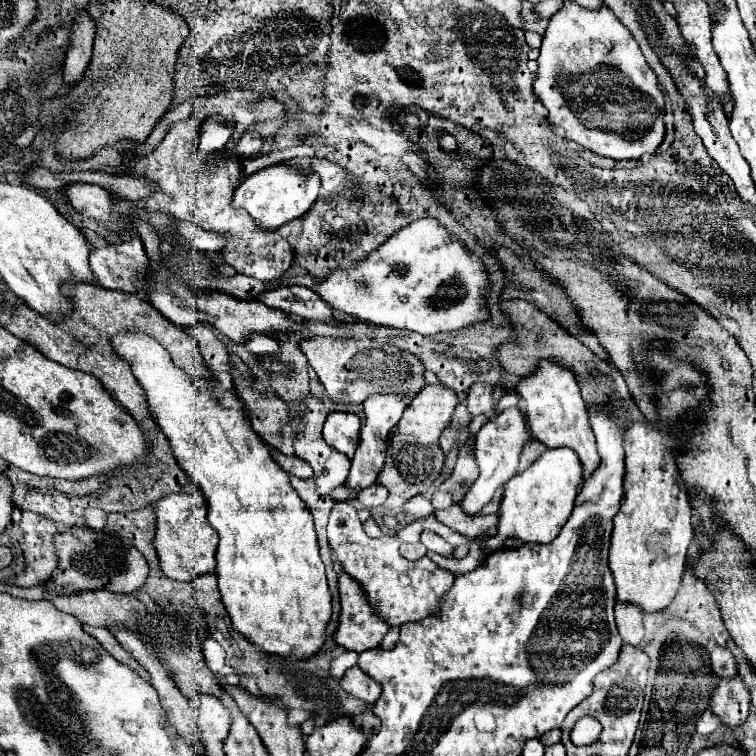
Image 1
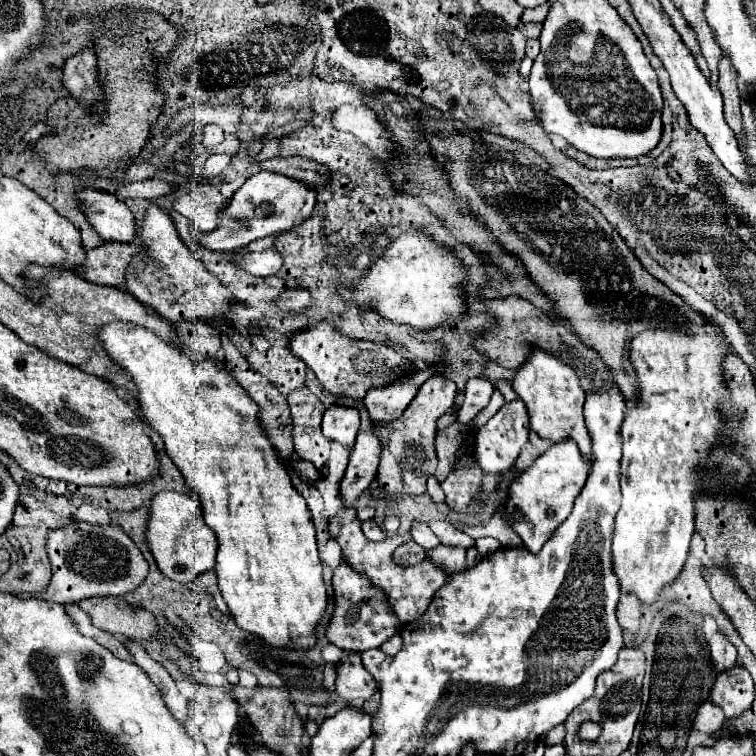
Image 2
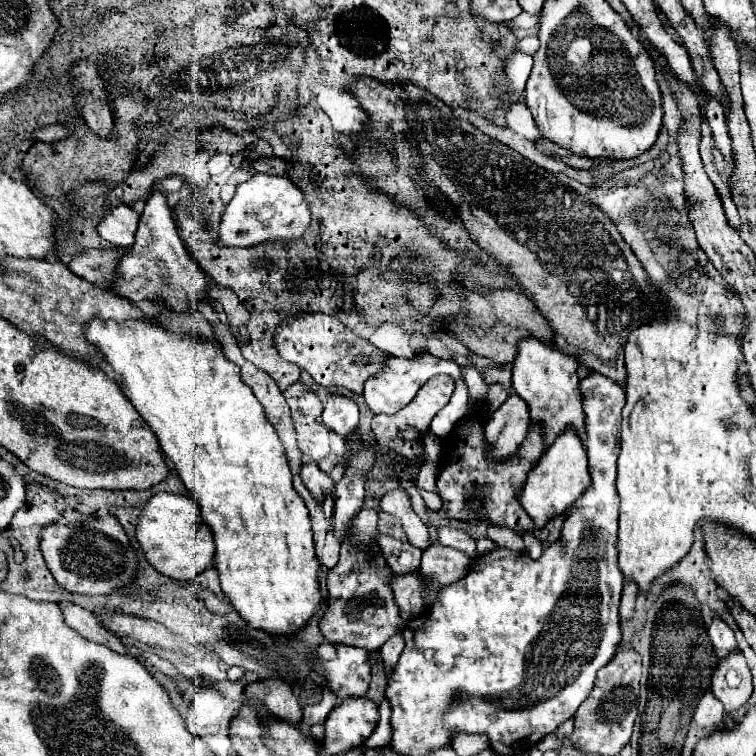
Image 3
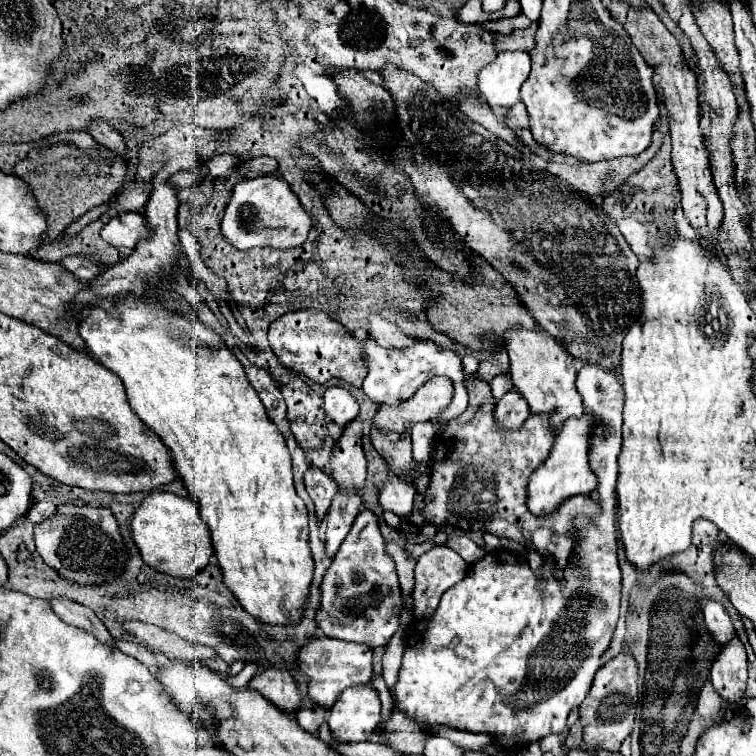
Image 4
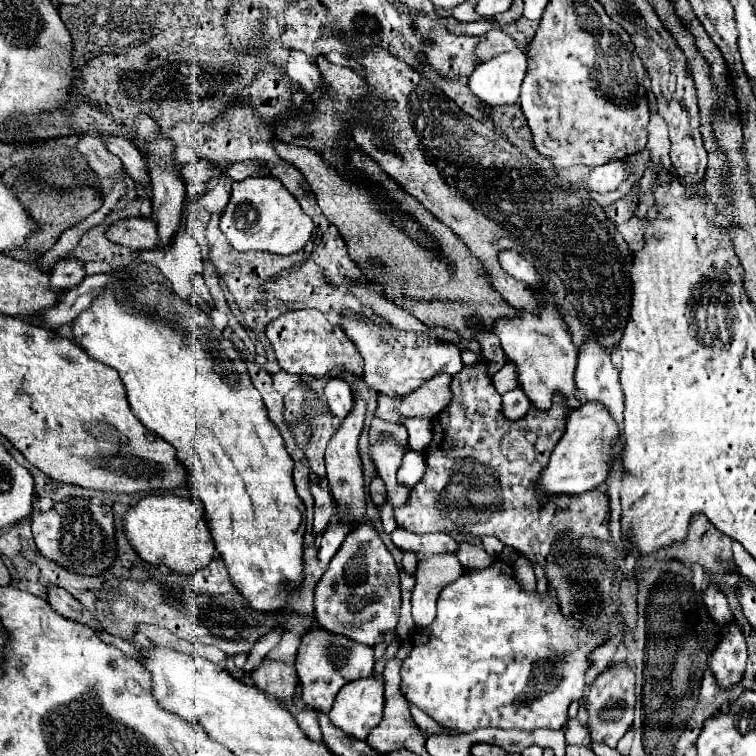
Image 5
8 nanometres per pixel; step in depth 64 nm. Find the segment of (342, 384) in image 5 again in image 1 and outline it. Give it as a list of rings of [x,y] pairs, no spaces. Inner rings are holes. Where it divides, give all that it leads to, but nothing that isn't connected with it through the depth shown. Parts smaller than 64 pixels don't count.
[[[330,412],[324,422],[324,440],[344,452],[348,458],[354,456],[360,434],[360,416],[350,412]]]

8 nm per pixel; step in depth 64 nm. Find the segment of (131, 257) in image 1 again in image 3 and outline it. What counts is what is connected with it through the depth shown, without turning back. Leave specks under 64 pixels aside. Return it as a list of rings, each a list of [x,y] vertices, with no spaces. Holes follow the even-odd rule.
[[[84,250],[76,256],[70,258],[68,268],[88,280],[88,282],[98,282],[98,284],[112,284],[112,276],[116,276],[116,266],[118,260],[122,258],[120,250]]]

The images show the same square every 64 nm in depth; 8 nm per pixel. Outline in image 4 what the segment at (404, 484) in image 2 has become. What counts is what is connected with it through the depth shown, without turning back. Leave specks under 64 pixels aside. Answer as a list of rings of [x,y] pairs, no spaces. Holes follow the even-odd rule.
[[[434,376],[424,384],[412,400],[406,400],[404,404],[398,404],[396,408],[388,408],[386,404],[380,404],[374,424],[382,428],[382,432],[398,432],[398,434],[410,434],[410,428],[416,422],[426,422],[436,418],[444,408],[452,402],[452,380],[444,376]]]

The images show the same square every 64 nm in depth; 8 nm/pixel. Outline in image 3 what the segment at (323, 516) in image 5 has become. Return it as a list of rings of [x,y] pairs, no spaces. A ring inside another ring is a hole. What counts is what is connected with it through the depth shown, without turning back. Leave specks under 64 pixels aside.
[[[316,462],[304,464],[300,476],[302,476],[304,486],[306,486],[306,488],[312,492],[312,496],[316,498],[316,502],[318,502],[318,504],[324,504],[326,492],[332,492],[332,488],[334,488],[334,480],[332,480],[326,472],[322,472],[322,470],[316,466]]]

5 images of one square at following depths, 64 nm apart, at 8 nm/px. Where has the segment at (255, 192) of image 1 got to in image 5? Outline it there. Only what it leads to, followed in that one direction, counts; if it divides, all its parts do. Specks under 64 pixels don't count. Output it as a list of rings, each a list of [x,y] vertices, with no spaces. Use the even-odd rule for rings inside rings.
[[[256,176],[232,184],[230,200],[220,220],[220,230],[228,238],[230,246],[240,252],[262,250],[284,256],[304,248],[312,236],[314,224],[278,178]]]

